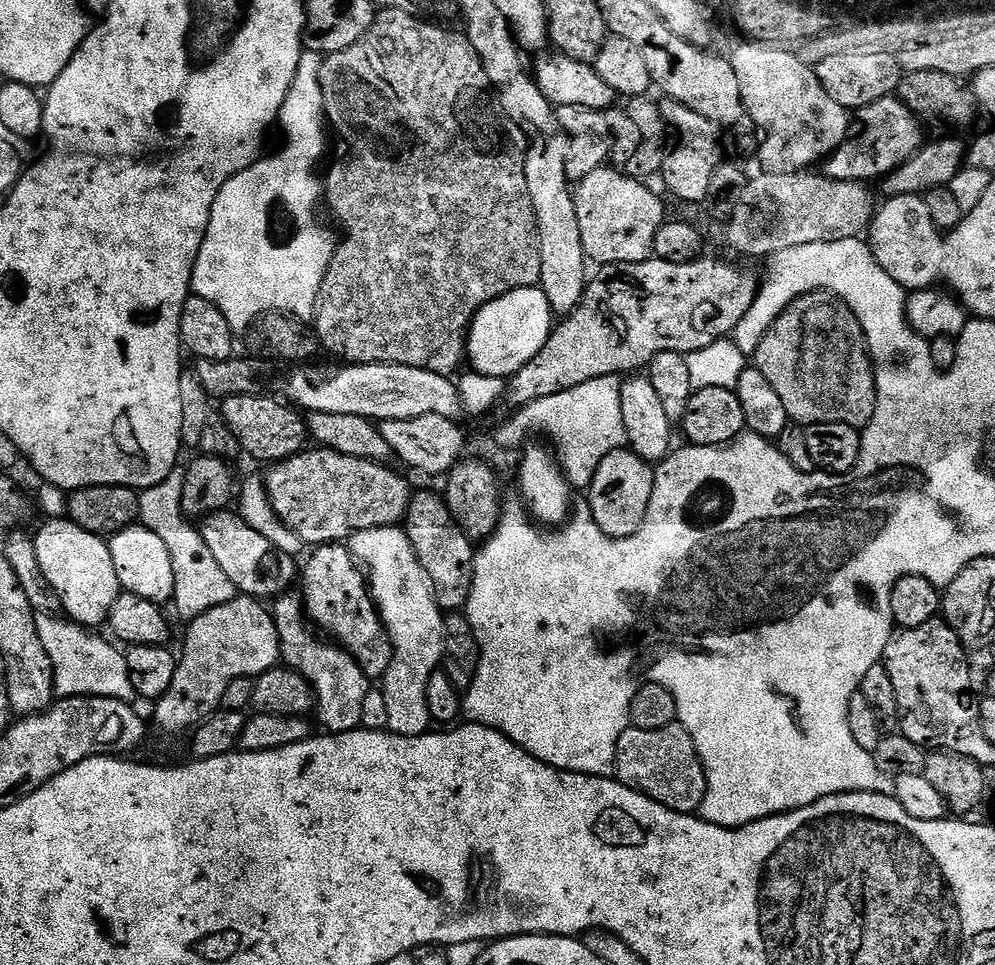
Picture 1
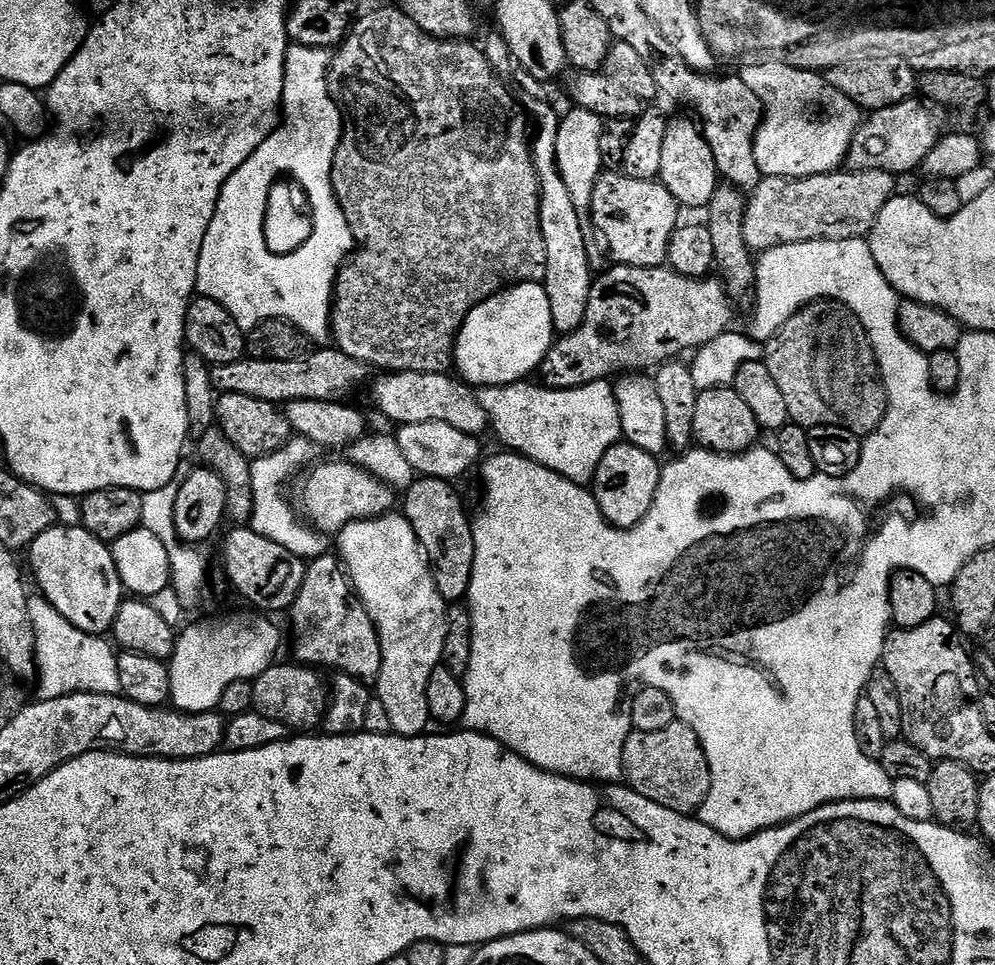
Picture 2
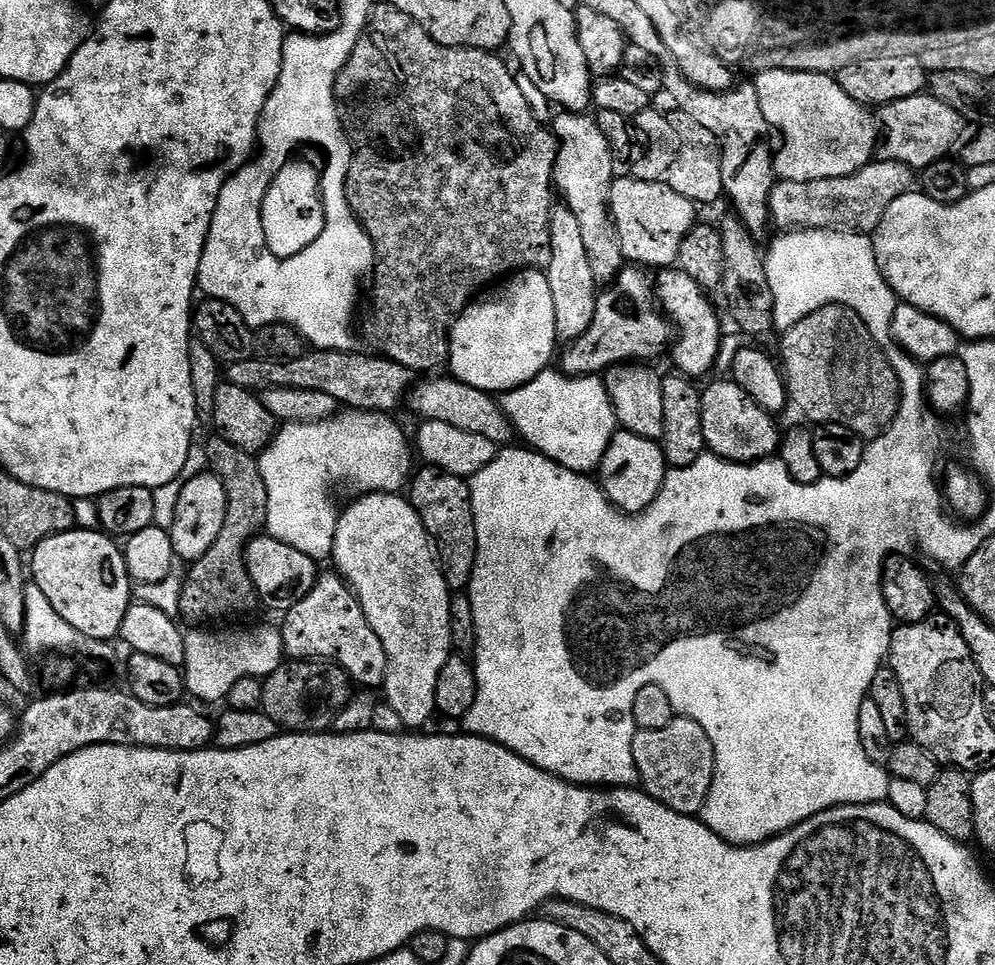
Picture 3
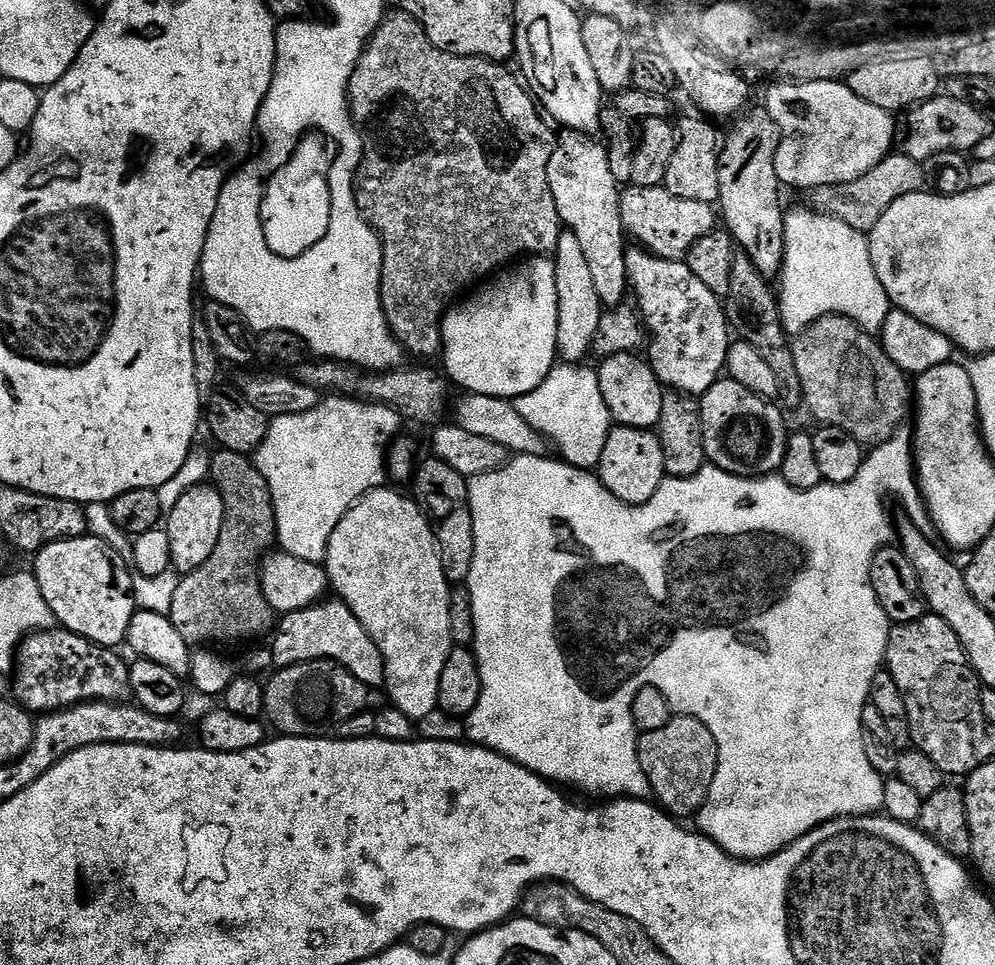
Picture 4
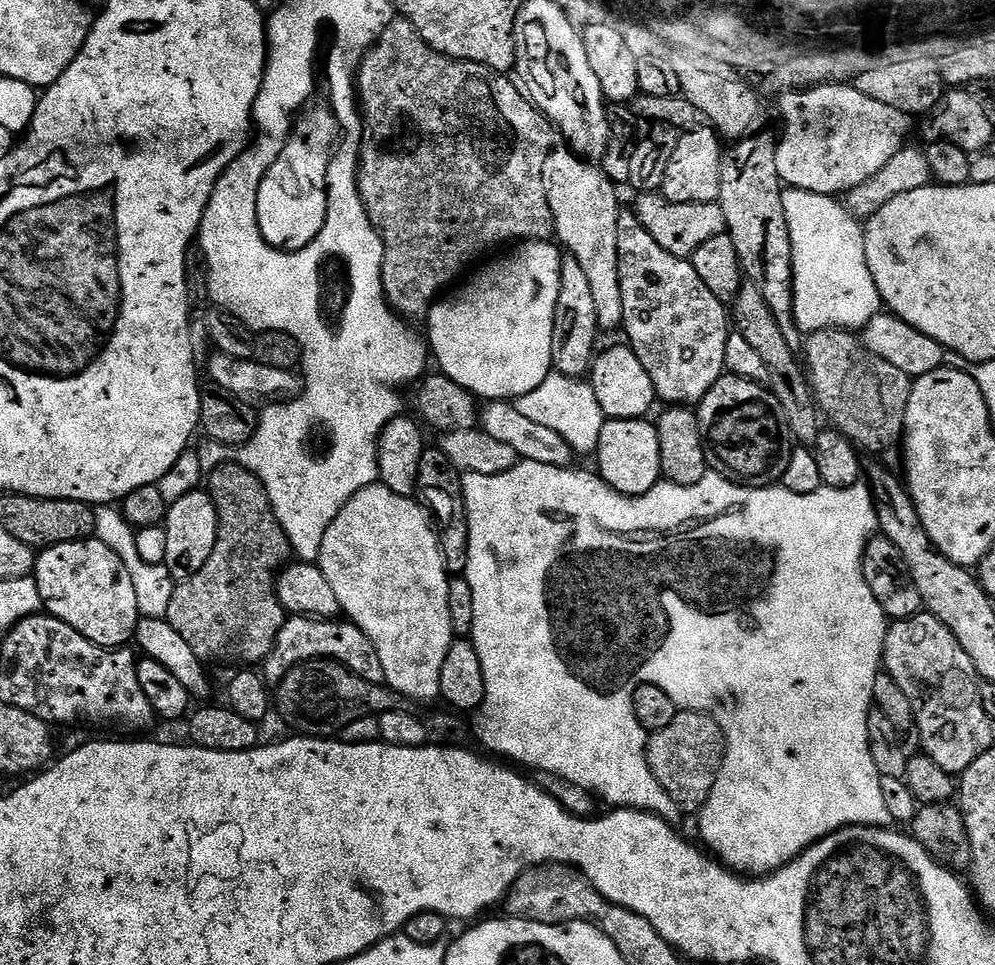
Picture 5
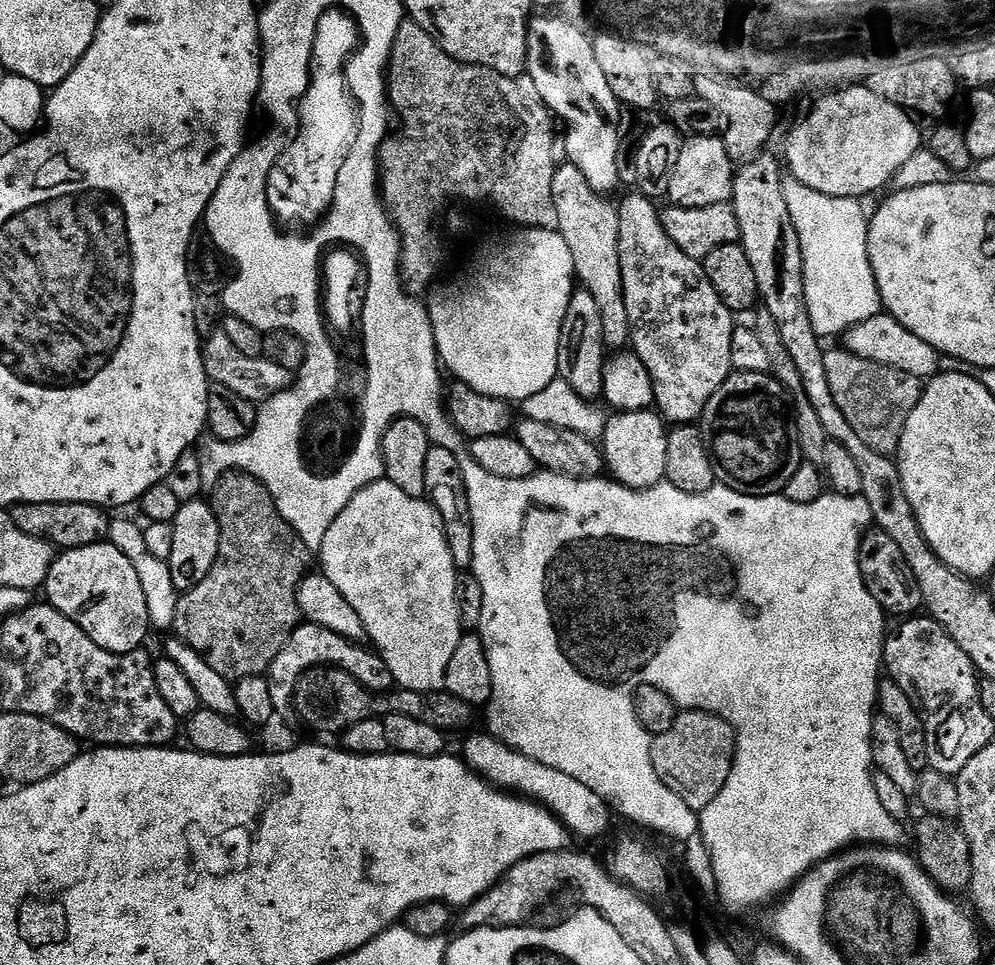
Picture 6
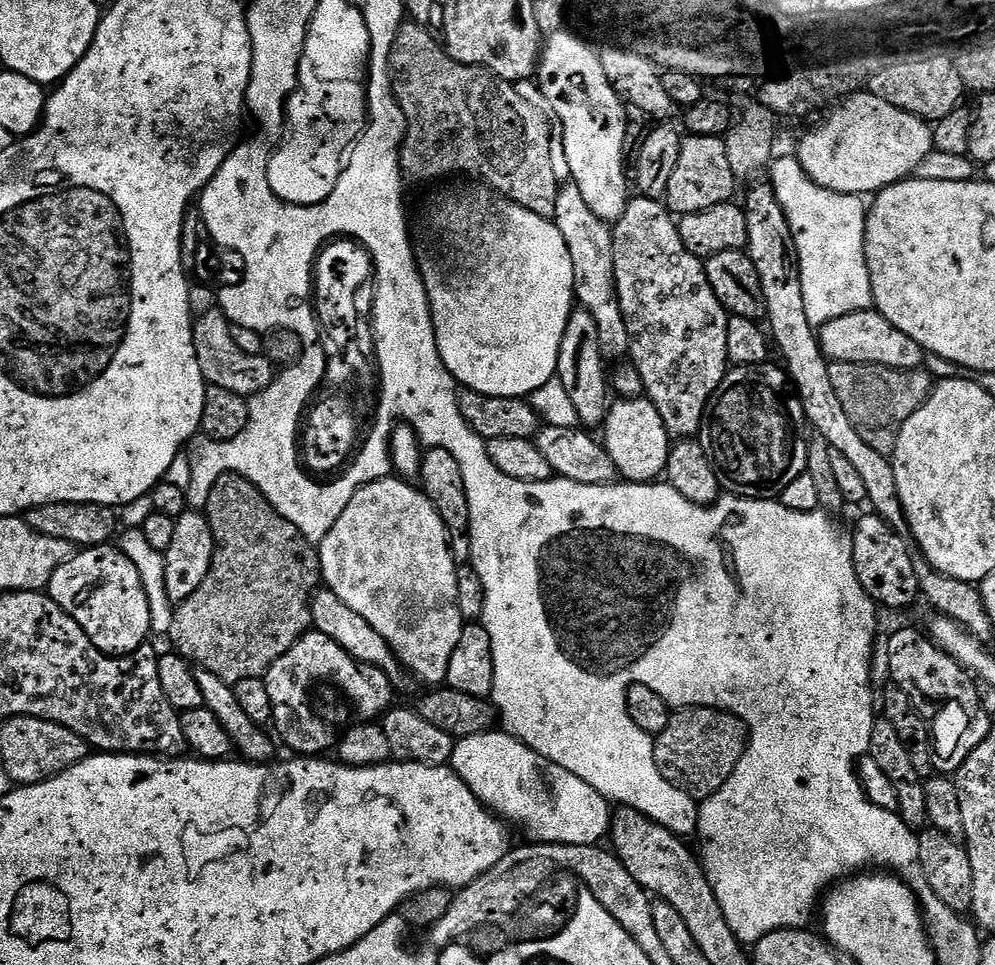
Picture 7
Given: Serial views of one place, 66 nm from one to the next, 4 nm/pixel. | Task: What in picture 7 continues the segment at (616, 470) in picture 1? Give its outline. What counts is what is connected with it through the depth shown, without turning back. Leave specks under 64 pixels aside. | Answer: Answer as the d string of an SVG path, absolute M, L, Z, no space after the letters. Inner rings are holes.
M624 398L621 404L613 403L608 410L608 418L602 425L604 448L612 459L612 464L628 482L652 482L663 473L668 465L669 441L652 440L651 432L655 428L663 429L664 420L660 412L647 398Z

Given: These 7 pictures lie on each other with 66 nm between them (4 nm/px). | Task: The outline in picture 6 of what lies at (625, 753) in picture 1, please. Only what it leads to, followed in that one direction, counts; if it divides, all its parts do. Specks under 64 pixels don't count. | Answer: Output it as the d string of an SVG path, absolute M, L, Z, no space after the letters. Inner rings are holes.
M684 710L666 734L652 737L652 762L658 778L682 798L690 810L701 813L726 786L736 757L736 734L712 712Z

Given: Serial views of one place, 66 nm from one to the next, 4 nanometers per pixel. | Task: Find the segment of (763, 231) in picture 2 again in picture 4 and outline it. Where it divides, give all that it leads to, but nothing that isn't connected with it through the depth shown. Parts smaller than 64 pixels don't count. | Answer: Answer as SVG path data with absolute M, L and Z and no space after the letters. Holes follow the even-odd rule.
M890 154L870 174L862 174L862 178L854 178L849 184L838 186L822 186L811 193L811 207L824 216L833 216L846 226L865 234L872 231L872 227L882 218L882 214L898 198L906 198L906 194L925 191L924 165L919 160L910 158L903 154ZM897 155L897 156L896 156Z

